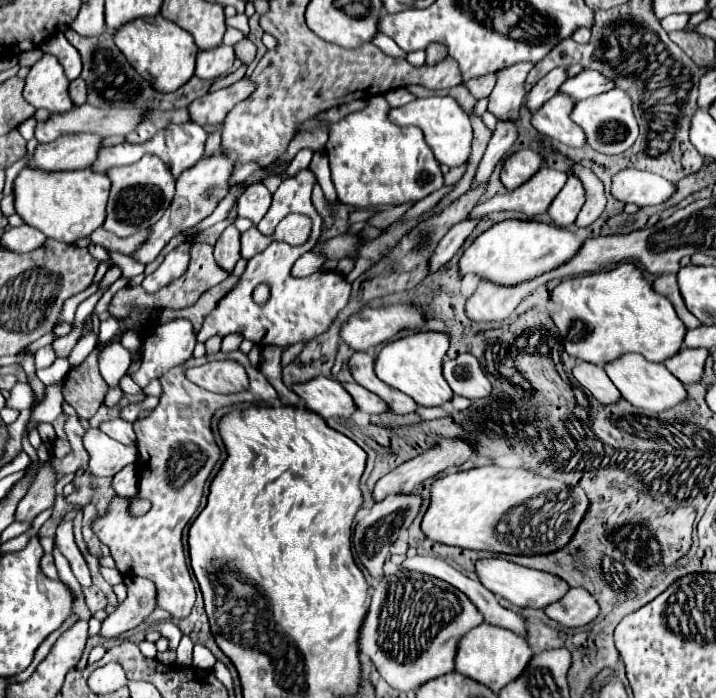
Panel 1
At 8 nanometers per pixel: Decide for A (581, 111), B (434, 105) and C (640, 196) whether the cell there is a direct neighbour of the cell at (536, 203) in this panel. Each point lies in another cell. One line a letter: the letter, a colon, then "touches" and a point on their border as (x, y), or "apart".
A: apart
B: apart
C: apart

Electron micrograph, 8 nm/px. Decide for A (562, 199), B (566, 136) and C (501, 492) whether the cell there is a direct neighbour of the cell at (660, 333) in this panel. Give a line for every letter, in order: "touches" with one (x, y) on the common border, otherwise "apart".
A: apart
B: apart
C: apart

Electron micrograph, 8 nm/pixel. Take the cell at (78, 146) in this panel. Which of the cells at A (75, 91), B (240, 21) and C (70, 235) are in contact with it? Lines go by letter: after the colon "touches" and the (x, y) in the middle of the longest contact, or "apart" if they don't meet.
A: apart
B: apart
C: touches (57, 170)

